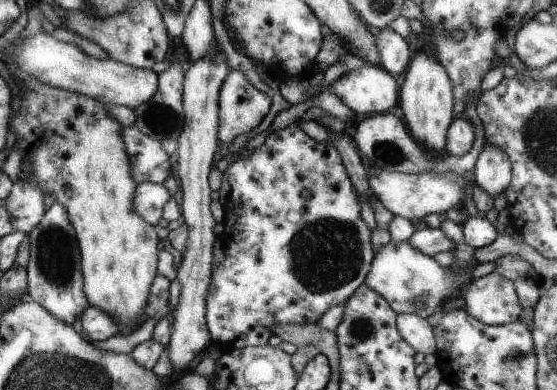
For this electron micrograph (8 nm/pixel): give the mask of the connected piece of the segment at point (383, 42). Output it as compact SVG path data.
M391 26L384 28L376 38L376 47L381 54L381 67L394 76L403 77L410 62L410 48L406 39L394 33Z

